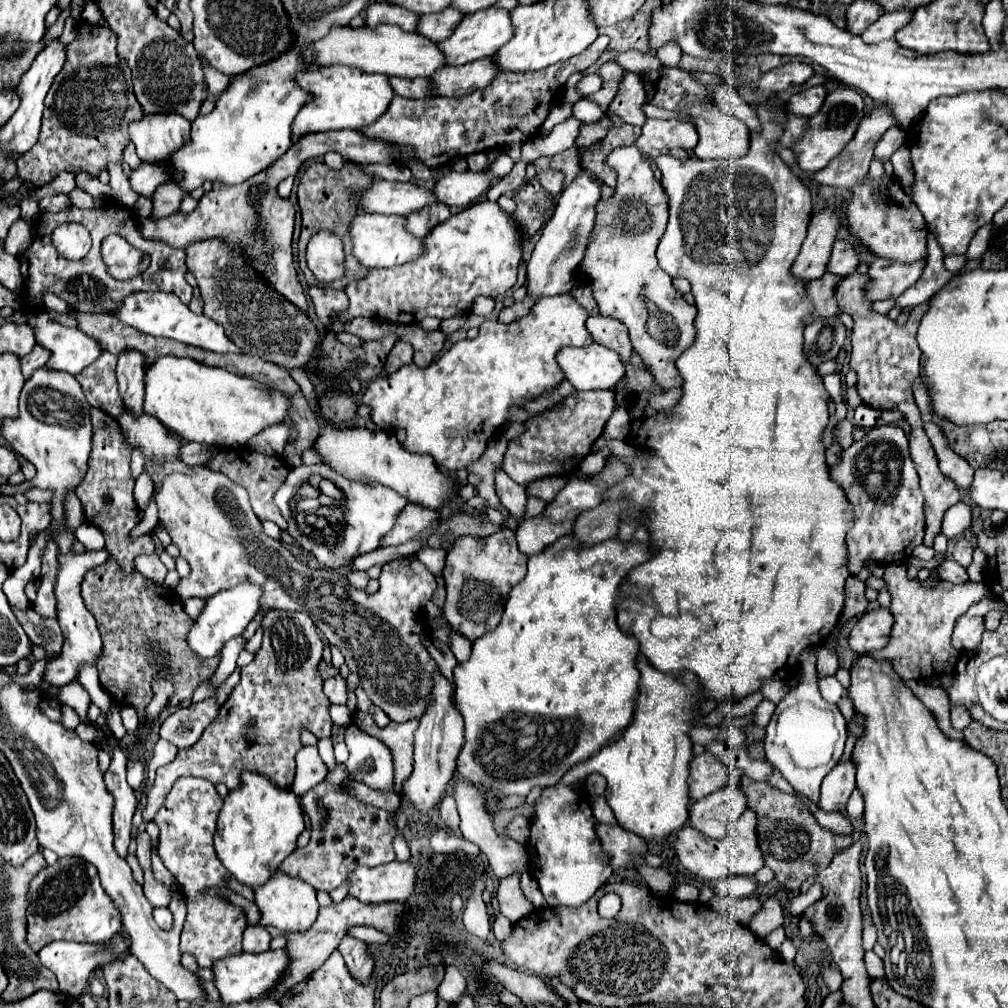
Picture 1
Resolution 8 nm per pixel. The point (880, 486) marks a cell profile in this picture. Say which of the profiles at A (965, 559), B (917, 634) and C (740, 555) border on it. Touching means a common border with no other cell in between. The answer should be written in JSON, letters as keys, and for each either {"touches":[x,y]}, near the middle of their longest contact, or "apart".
{"A":"apart","B":{"touches":[896,562]},"C":{"touches":[853,514]}}

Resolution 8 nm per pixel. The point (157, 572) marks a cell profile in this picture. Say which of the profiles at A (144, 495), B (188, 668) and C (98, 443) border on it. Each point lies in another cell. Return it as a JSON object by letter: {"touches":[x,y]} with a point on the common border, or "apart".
{"A":"apart","B":{"touches":[145,576]},"C":{"touches":[140,554]}}

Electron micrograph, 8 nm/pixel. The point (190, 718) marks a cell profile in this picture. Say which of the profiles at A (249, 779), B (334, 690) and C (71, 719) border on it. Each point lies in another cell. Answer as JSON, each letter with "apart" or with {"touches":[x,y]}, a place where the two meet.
{"A":"apart","B":"apart","C":"apart"}

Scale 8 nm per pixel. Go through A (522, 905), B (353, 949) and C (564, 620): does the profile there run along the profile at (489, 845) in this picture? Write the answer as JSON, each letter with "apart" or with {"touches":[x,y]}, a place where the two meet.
{"A":{"touches":[509,875]},"B":"apart","C":{"touches":[470,781]}}

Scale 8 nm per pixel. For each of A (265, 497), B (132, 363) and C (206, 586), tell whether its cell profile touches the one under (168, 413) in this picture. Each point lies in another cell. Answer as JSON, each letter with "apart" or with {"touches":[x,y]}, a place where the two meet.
{"A":{"touches":[231,447]},"B":{"touches":[144,388]},"C":{"touches":[161,422]}}

